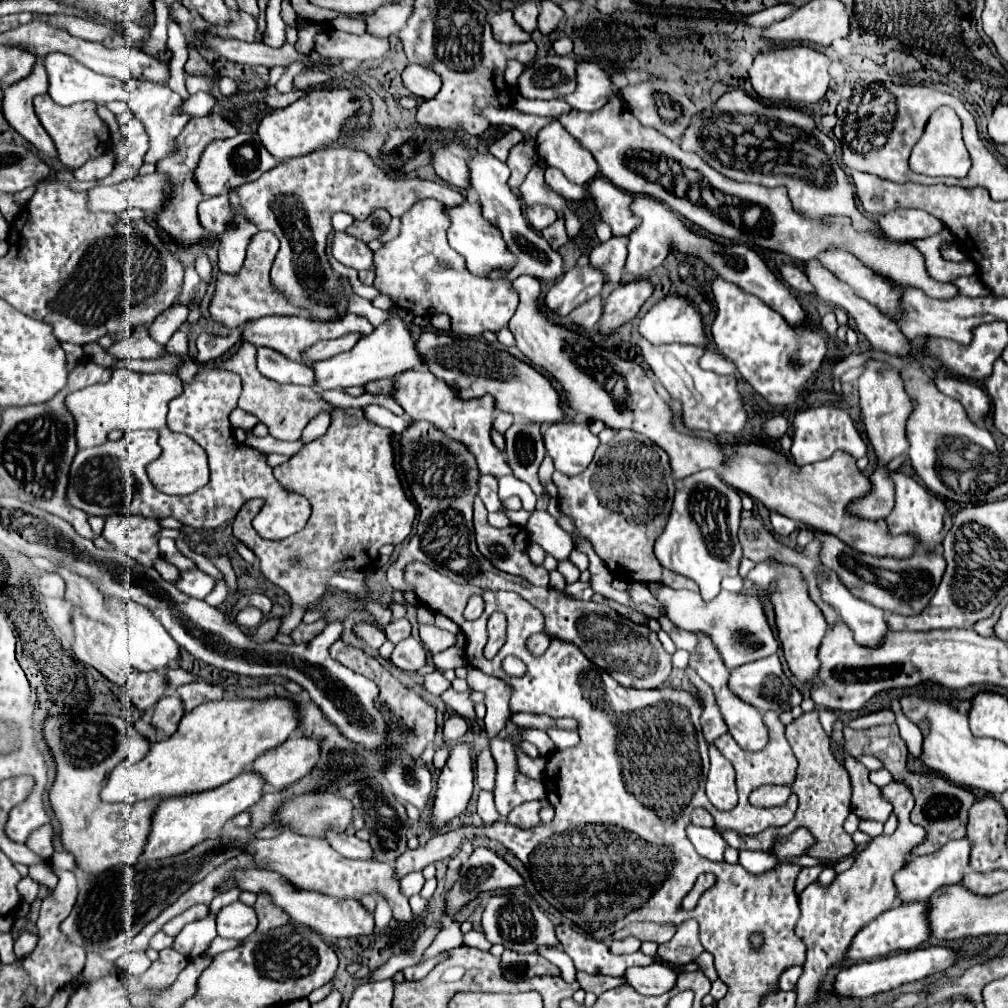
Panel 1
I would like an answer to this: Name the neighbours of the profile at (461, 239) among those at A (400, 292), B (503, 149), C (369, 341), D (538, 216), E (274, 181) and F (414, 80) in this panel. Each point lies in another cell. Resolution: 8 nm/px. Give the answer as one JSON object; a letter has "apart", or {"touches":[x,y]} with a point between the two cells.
{"A":{"touches":[456,250]},"B":"apart","C":"apart","D":"apart","E":{"touches":[457,203]},"F":"apart"}

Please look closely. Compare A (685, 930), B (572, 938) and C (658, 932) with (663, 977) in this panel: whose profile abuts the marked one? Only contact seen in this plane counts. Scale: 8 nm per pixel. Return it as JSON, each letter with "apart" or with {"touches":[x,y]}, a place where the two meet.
{"A":{"touches":[668,962]},"B":{"touches":[639,965]},"C":"apart"}

